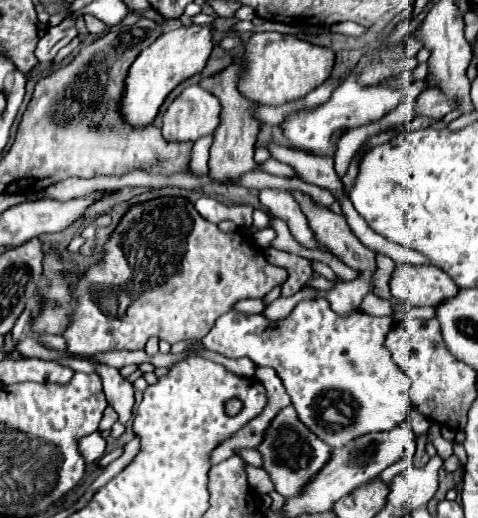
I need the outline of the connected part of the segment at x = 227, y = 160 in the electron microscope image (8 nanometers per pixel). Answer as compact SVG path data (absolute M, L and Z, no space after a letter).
M232 63L222 73L200 81L200 87L210 91L212 95L216 95L222 103L222 123L214 133L214 143L210 147L210 163L208 163L210 165L210 179L214 183L236 183L244 173L258 169L252 155L254 155L254 145L256 145L256 135L258 135L260 123L250 113L250 107L254 103L246 101L236 89L238 71L240 71L240 67L236 63Z

